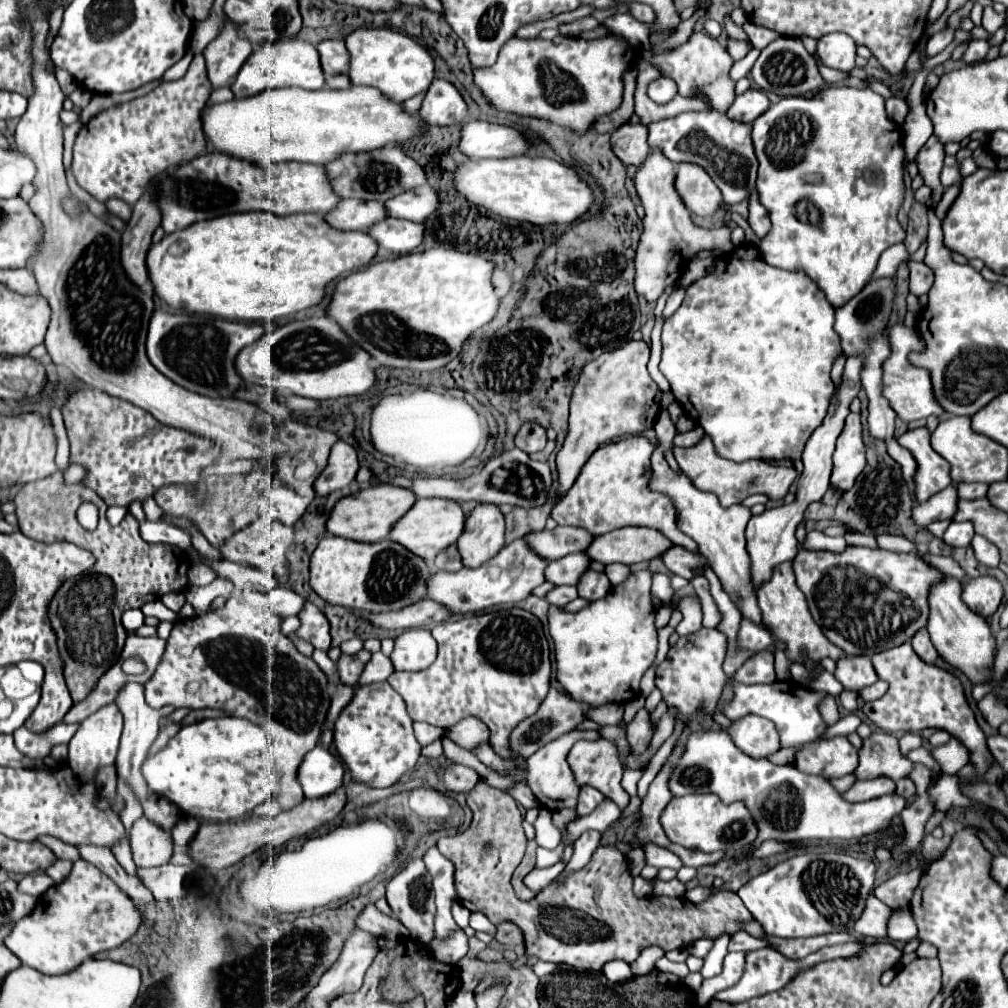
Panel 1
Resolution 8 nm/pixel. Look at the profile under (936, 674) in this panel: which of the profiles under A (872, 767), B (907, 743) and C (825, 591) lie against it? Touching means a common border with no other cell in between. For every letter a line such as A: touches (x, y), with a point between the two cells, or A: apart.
A: touches (885, 731)
B: touches (911, 732)
C: touches (891, 648)

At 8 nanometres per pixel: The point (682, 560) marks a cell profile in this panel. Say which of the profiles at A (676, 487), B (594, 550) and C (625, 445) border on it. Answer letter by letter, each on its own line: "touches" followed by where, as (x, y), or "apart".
A: touches (702, 555)
B: touches (666, 550)
C: touches (686, 548)

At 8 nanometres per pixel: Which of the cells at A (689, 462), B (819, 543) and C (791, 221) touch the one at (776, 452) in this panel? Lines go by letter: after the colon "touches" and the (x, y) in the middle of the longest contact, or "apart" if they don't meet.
A: touches (728, 458)
B: apart
C: touches (798, 271)

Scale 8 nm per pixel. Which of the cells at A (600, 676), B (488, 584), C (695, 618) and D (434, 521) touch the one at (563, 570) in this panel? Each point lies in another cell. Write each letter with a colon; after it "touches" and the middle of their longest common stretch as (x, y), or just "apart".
A: touches (581, 576)
B: touches (545, 571)
C: apart
D: apart

